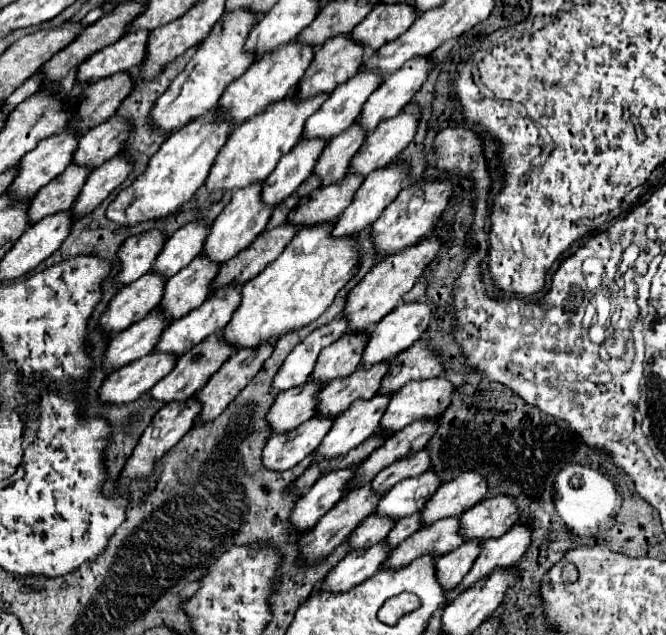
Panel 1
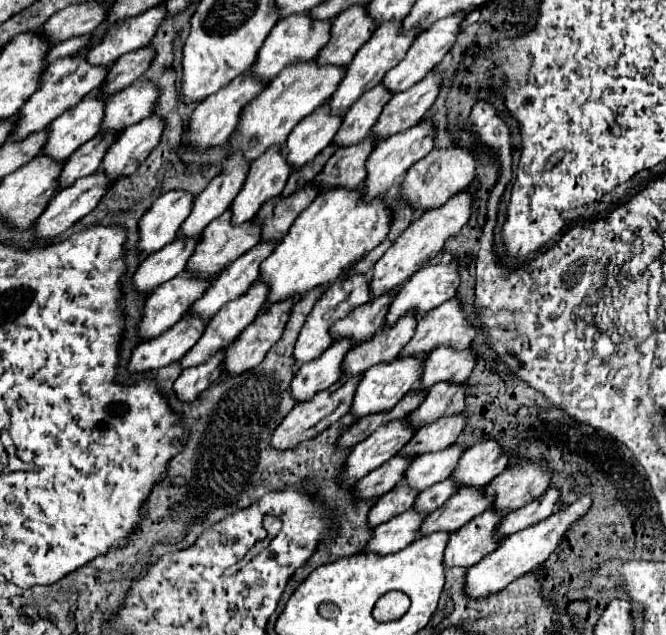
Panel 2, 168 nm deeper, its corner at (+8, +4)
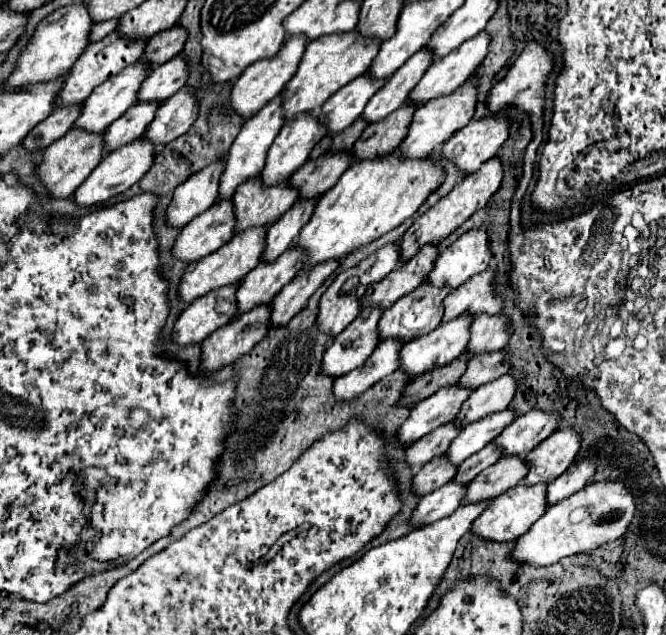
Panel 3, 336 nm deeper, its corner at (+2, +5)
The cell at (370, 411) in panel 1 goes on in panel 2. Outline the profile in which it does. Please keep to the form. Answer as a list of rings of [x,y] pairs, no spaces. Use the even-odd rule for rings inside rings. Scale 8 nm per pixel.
[[[415,356],[411,360],[393,360],[391,364],[381,364],[381,366],[369,368],[363,374],[363,378],[355,390],[355,398],[353,398],[349,414],[355,420],[361,420],[365,416],[391,410],[411,390],[411,384],[415,384],[415,380],[419,380],[419,364],[421,362],[423,362],[423,356]]]

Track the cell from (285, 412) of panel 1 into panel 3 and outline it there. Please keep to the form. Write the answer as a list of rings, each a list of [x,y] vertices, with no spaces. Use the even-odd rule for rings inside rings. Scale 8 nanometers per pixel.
[[[365,307],[357,319],[331,341],[321,369],[325,373],[333,373],[333,377],[339,377],[361,367],[379,343],[377,323],[381,313],[381,307]]]

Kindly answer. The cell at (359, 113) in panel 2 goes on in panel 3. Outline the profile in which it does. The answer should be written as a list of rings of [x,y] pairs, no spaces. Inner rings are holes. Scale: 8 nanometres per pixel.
[[[419,49],[413,57],[409,57],[409,61],[393,77],[389,77],[387,85],[379,89],[373,95],[373,99],[369,99],[363,111],[363,117],[369,123],[373,123],[379,119],[385,119],[389,113],[399,109],[433,61],[435,61],[435,55],[431,55],[429,49]]]

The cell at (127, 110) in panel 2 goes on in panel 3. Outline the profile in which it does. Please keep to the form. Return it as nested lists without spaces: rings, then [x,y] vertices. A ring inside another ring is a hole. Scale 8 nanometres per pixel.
[[[173,57],[165,65],[159,65],[151,71],[145,83],[139,89],[139,101],[165,101],[175,95],[189,79],[187,61],[183,57]]]

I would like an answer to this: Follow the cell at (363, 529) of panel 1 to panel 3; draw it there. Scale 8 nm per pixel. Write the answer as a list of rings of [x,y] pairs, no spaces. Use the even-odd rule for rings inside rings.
[[[437,457],[419,469],[419,473],[413,477],[413,489],[419,495],[427,495],[429,491],[435,491],[437,487],[451,481],[455,475],[457,475],[457,465],[445,461],[443,457]]]

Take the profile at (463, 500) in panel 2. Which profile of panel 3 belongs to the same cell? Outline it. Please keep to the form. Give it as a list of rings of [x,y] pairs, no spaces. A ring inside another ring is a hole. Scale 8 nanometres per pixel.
[[[517,455],[501,457],[495,465],[481,471],[469,483],[469,491],[463,499],[463,505],[477,503],[483,499],[495,499],[497,495],[501,495],[507,489],[511,489],[513,485],[517,485],[525,475],[527,475],[527,465],[525,465],[523,457],[517,457]]]

